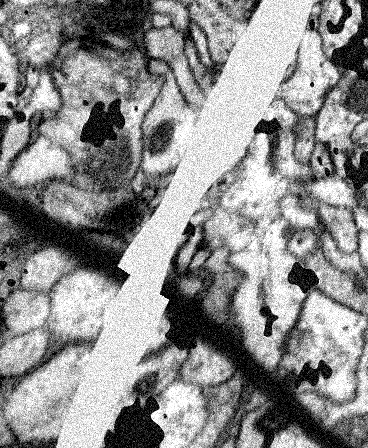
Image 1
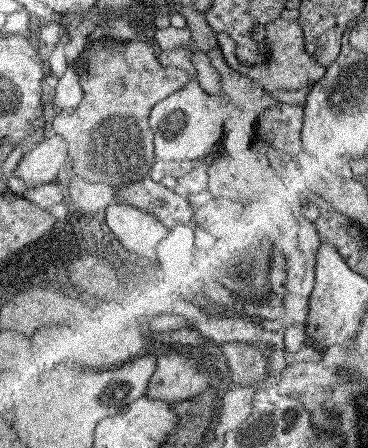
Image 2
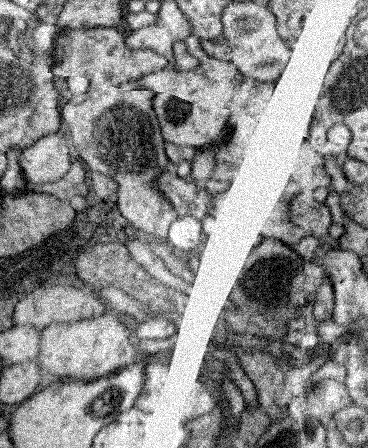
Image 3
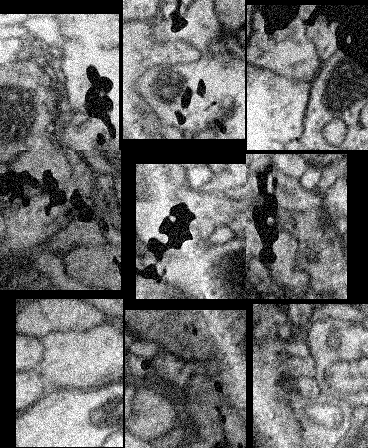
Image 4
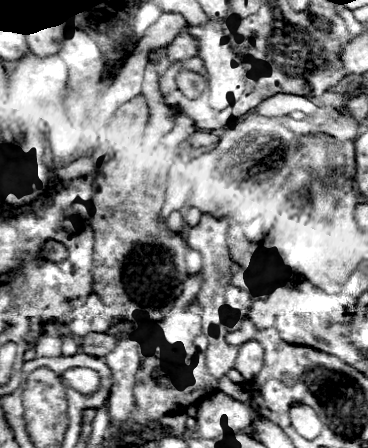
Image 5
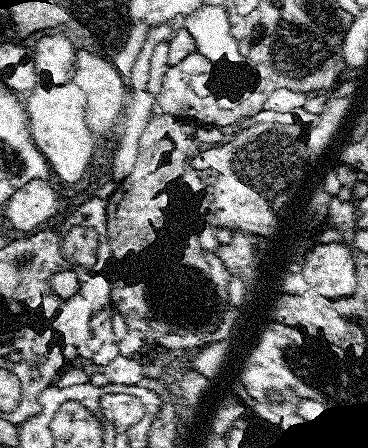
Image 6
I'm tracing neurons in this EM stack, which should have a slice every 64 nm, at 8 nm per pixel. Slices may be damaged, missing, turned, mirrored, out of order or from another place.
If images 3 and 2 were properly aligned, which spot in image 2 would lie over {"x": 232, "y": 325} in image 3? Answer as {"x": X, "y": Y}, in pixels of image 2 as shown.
{"x": 207, "y": 310}

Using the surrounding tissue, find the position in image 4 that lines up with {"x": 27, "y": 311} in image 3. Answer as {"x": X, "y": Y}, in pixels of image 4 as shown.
{"x": 35, "y": 317}

